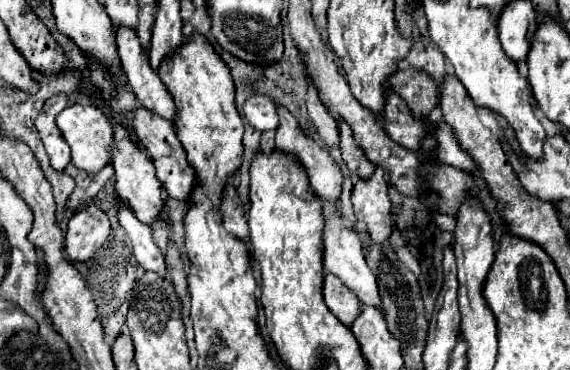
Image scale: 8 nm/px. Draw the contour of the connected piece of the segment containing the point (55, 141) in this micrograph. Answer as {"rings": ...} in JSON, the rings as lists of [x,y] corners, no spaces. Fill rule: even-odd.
{"rings":[[[56,95],[52,99],[48,99],[44,103],[44,109],[42,113],[36,117],[34,125],[40,133],[40,139],[46,147],[46,153],[50,157],[50,165],[56,169],[56,171],[64,171],[64,167],[70,163],[70,147],[66,145],[66,141],[62,139],[58,127],[56,127],[56,115],[68,107],[68,99],[66,95]]]}

